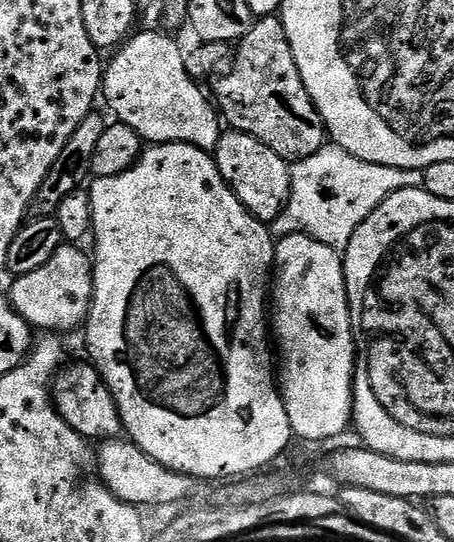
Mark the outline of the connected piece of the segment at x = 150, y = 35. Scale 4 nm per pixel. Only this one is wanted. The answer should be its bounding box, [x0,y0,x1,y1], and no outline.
[101,30,224,152]

